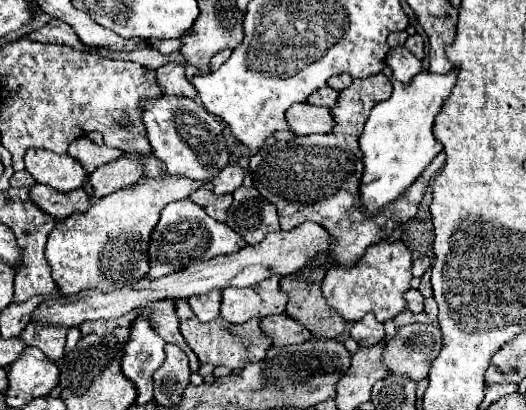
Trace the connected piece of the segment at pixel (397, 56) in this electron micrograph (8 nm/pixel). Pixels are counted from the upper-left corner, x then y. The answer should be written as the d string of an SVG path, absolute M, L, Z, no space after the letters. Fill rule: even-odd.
M404 46L392 48L386 62L392 68L392 76L402 84L410 84L412 78L422 70L422 62L416 60L416 56L412 56Z

